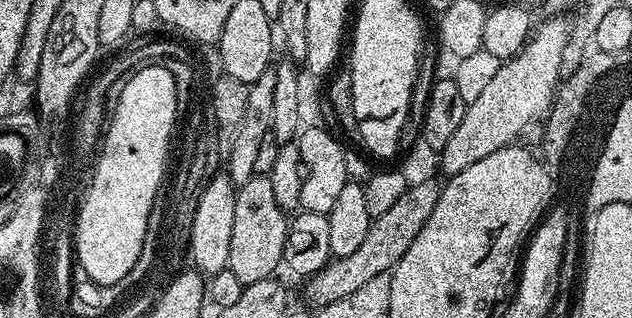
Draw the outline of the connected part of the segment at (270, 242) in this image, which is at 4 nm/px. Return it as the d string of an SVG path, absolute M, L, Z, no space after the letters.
M253 174L251 179L239 184L236 189L234 201L234 230L230 233L230 257L227 270L238 277L245 285L254 281L273 278L284 261L284 246L286 245L286 233L288 232L289 216L279 207L277 198L274 197L273 186L269 176Z

